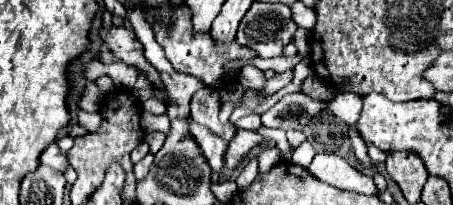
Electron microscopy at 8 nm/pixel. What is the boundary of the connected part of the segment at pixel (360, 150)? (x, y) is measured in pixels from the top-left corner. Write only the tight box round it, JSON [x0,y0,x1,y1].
[348,126,373,167]

